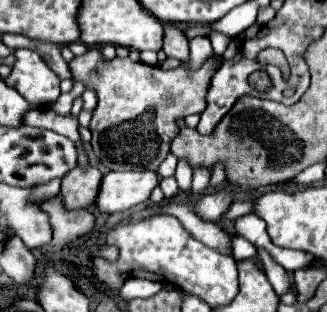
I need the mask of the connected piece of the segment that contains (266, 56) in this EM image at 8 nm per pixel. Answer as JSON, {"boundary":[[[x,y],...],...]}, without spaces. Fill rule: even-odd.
{"boundary":[[[267,48],[259,54],[259,60],[261,62],[265,62],[265,64],[274,64],[281,68],[283,74],[285,74],[285,78],[289,76],[289,65],[287,60],[279,49]]]}

